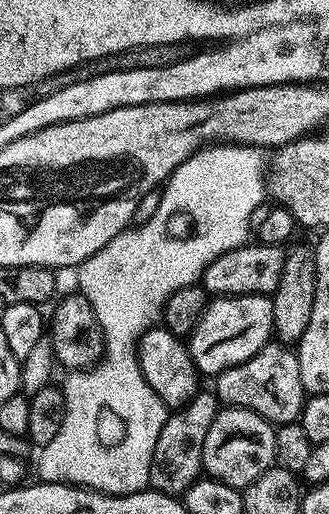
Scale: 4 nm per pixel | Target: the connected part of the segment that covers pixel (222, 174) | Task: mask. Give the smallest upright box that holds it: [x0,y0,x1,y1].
[37,143,267,497]

